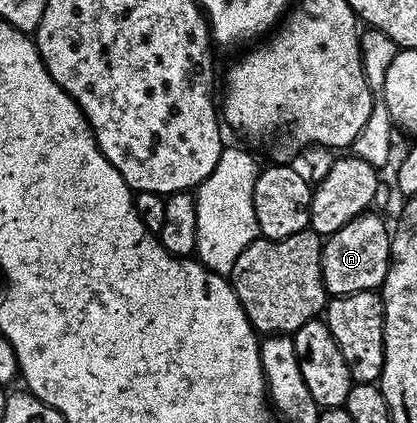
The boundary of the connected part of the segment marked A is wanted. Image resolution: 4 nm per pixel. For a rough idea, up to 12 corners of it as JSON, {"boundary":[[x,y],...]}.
{"boundary":[[378,213],[325,236],[327,296],[378,291],[391,228]]}

